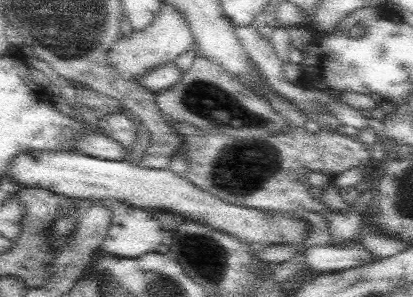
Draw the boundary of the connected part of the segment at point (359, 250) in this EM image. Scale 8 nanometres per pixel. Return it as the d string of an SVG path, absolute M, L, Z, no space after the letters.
M362 241L354 244L335 246L333 243L322 246L311 246L302 249L307 268L316 270L316 273L342 272L353 266L362 266L362 263L376 261L376 256L366 248Z

